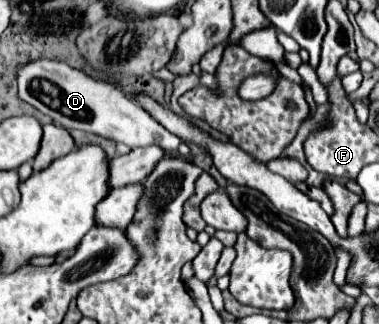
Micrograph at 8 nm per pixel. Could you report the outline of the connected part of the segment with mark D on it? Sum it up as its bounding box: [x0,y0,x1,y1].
[18,59,180,153]

